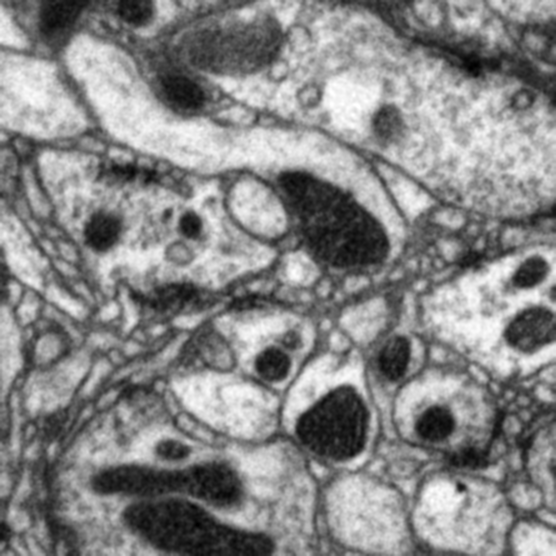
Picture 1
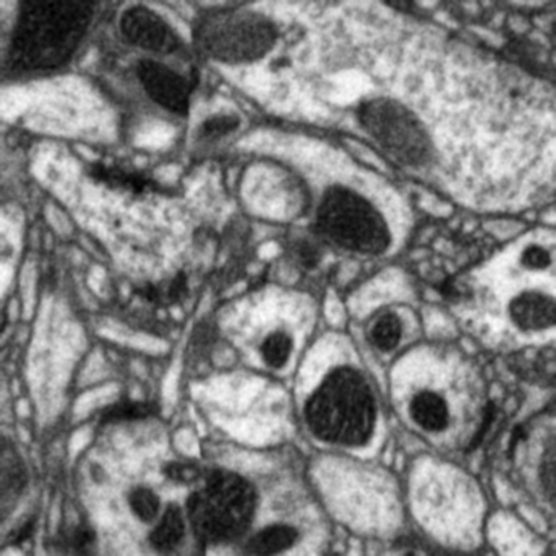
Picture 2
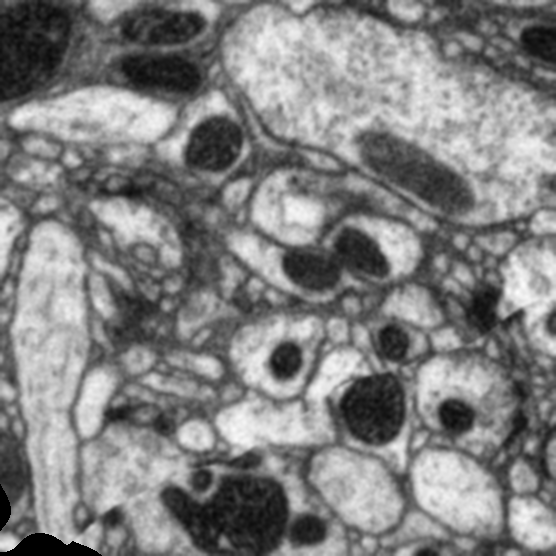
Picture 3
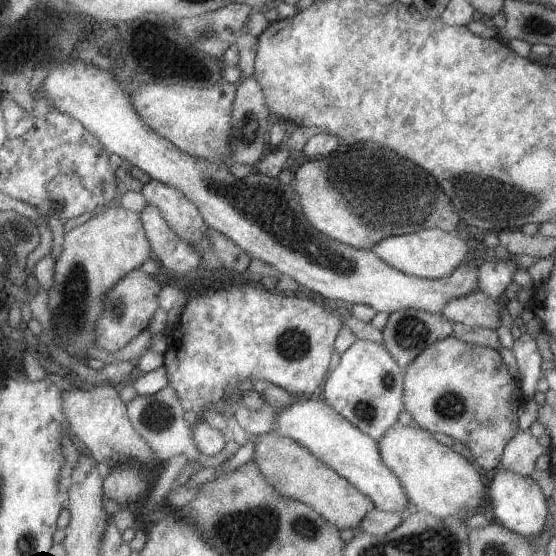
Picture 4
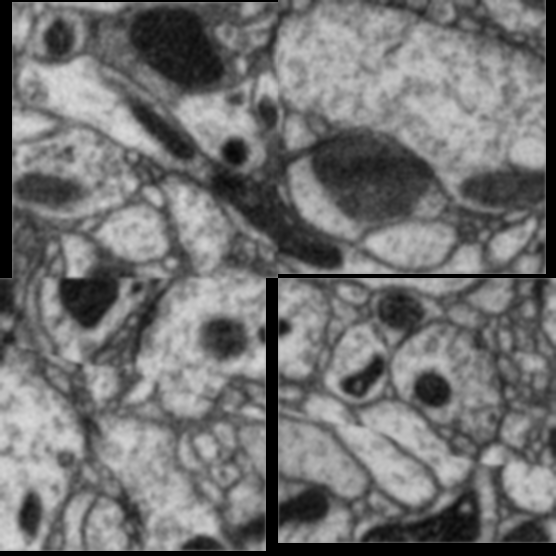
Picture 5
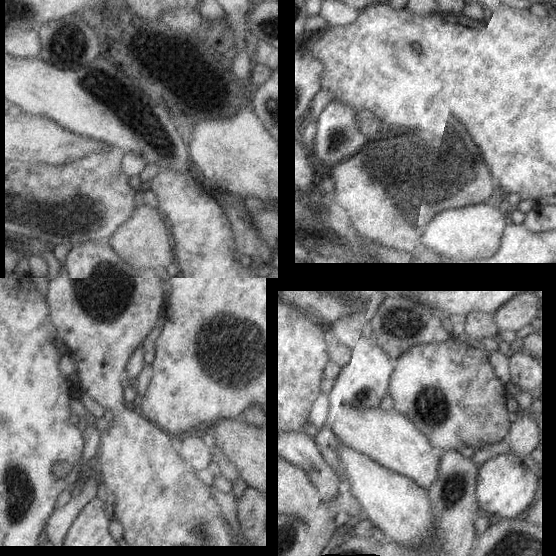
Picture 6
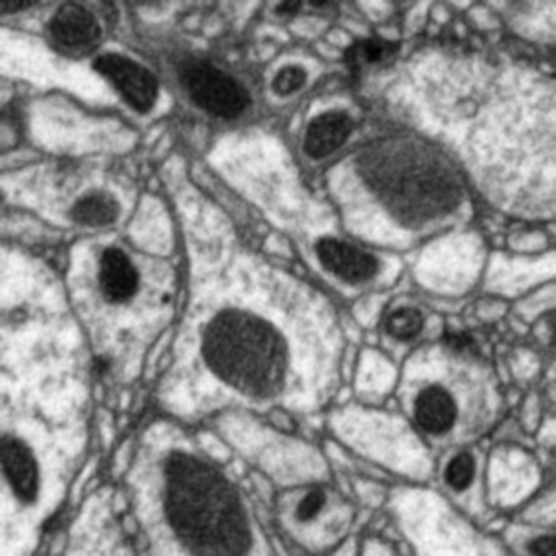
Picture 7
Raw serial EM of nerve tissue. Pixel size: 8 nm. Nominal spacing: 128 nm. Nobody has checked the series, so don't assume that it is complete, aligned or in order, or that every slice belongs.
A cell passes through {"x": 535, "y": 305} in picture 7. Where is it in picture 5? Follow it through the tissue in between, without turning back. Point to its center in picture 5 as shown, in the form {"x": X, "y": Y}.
{"x": 495, "y": 293}

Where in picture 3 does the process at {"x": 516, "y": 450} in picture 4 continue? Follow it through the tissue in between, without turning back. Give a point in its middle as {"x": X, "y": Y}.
{"x": 518, "y": 475}

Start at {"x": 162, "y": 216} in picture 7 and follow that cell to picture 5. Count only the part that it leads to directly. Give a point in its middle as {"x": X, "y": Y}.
{"x": 135, "y": 233}

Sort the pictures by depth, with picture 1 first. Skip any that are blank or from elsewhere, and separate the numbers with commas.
1, 2, 3, 4, 5, 6, 7

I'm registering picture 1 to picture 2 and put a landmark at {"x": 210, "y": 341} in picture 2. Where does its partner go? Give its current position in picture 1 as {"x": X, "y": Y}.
{"x": 207, "y": 352}

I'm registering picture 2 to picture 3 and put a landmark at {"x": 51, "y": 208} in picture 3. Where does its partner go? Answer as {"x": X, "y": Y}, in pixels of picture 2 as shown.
{"x": 71, "y": 213}

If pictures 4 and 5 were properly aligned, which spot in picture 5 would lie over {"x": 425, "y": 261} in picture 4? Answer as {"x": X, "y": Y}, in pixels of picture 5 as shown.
{"x": 399, "y": 249}

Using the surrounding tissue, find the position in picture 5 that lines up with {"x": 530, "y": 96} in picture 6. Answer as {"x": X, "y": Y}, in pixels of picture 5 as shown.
{"x": 492, "y": 114}

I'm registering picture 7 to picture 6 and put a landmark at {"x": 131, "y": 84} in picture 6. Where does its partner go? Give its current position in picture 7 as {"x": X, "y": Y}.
{"x": 130, "y": 66}

